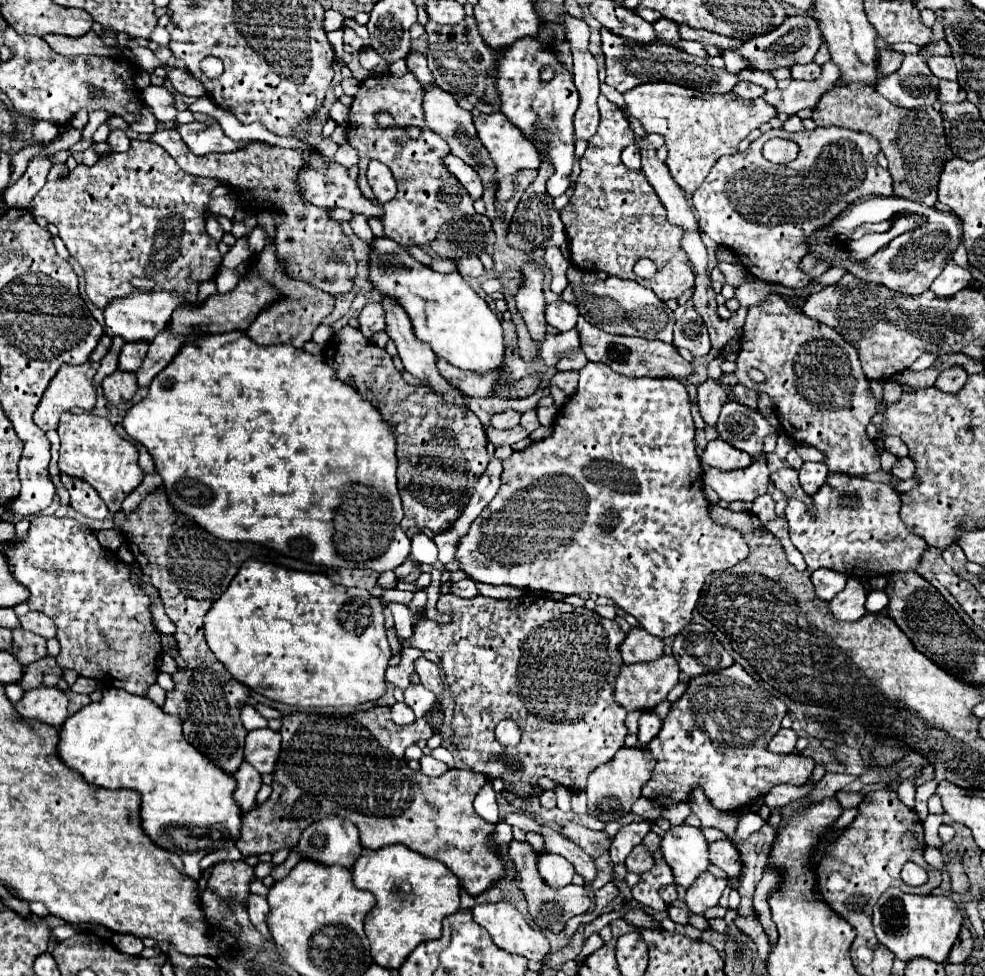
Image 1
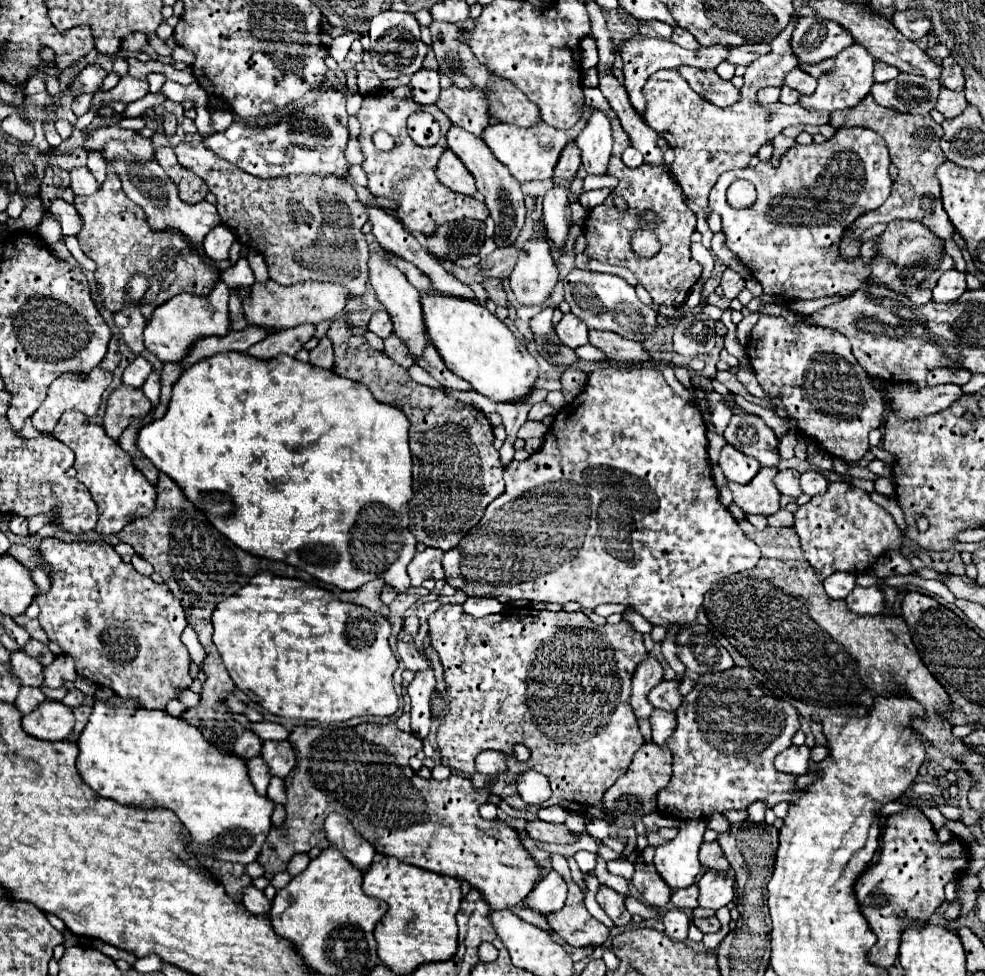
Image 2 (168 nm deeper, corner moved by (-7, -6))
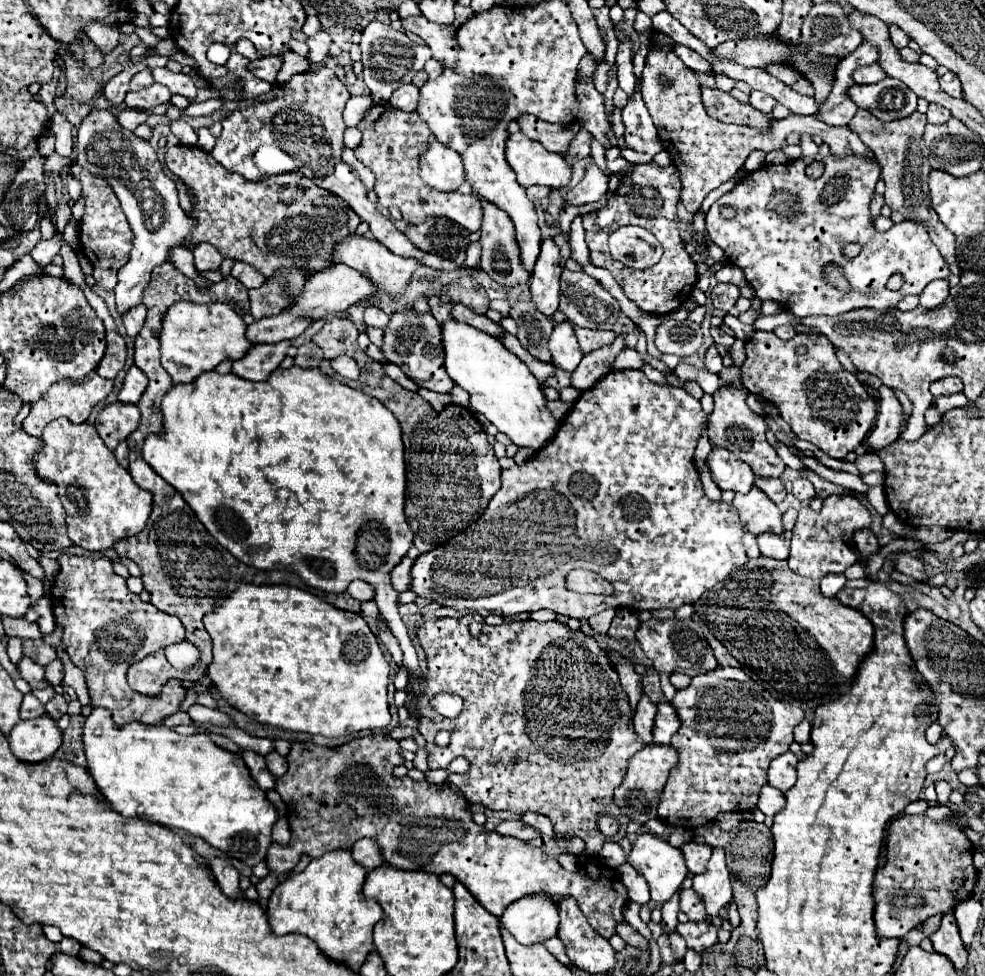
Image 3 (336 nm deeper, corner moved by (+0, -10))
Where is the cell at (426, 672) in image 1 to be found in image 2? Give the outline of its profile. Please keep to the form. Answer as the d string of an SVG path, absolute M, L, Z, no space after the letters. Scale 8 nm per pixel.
M397 638L397 652L399 652L403 664L405 664L409 670L419 672L419 670L427 668L427 660L419 654L419 650L417 650L413 644L409 644L409 642Z

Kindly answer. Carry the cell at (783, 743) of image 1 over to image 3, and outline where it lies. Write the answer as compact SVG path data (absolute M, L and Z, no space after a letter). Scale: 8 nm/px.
M784 752L776 756L776 760L772 760L768 768L768 784L782 792L792 788L796 784L796 764L798 758L792 752Z

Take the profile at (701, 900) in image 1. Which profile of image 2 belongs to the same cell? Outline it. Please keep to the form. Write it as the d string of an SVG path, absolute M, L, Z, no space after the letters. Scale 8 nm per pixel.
M707 870L697 882L697 886L699 886L699 906L713 908L713 910L727 906L735 898L733 882L735 882L735 878L729 872Z

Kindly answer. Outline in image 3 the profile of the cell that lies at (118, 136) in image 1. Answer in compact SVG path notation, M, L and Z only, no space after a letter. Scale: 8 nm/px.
M94 110L84 118L76 136L76 156L70 166L82 166L112 186L134 232L130 260L118 270L118 284L114 288L116 308L120 314L126 314L142 304L150 272L166 260L166 252L174 246L188 246L186 238L194 232L196 220L180 206L176 184L162 172L162 164L150 142L124 130L108 110Z

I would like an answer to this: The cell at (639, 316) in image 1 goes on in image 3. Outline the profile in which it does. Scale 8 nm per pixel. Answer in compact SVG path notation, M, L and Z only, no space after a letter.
M564 270L560 278L560 310L564 312L566 320L582 328L614 330L614 322L618 322L620 318L618 300L596 278L584 272L570 272L570 270Z

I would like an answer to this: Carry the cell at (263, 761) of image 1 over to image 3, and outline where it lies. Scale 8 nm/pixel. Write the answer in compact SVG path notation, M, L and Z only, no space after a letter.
M270 752L270 754L266 754L266 764L268 764L268 770L272 772L272 776L282 776L286 770L288 770L288 764L286 764L286 758L284 756L280 756L278 752Z

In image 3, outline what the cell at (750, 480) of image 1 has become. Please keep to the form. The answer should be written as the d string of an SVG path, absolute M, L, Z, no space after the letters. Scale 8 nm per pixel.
M752 488L748 494L736 494L732 502L740 514L740 522L752 534L762 532L784 532L782 528L782 512L778 506L760 492L760 488Z

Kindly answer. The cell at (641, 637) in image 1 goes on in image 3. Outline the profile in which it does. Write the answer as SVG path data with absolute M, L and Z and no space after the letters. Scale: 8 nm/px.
M642 692L642 698L640 698L640 702L636 706L636 714L634 714L634 728L644 744L652 744L654 716L656 716L656 704L652 704L652 700L646 696L646 692Z

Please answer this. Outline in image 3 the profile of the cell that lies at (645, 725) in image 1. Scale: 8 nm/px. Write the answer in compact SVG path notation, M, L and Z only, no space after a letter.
M668 702L658 704L658 712L656 712L654 728L652 728L654 742L656 744L670 744L670 738L678 728L680 728L680 722L678 722L676 710Z

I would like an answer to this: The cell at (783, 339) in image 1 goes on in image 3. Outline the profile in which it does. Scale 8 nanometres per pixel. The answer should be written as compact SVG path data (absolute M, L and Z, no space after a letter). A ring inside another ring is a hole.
M754 332L754 336L746 342L742 384L746 384L746 390L750 390L752 394L772 402L798 438L812 442L830 458L846 458L848 452L852 452L858 444L862 444L868 432L872 430L878 414L876 400L866 392L866 388L854 374L844 370L844 366L838 362L836 348L832 346L832 342L824 334L816 332L798 332L788 342L780 340L774 332ZM800 346L806 348L804 354L798 354Z

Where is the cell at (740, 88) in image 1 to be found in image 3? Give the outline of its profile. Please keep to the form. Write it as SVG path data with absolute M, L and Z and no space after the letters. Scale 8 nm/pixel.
M752 90L752 92L750 92L750 104L752 104L756 110L760 110L760 112L770 114L772 108L774 108L774 104L776 104L776 100L772 100L772 96L768 96L768 94L764 94L764 92Z

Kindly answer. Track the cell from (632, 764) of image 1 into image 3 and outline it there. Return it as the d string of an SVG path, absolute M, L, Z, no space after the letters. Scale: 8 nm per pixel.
M648 744L640 752L636 752L632 760L628 760L624 782L614 792L614 804L620 808L620 812L628 816L632 822L640 822L640 824L648 822L650 818L658 818L656 814L658 800L668 780L670 768L676 764L676 760L678 760L678 752L670 744Z

